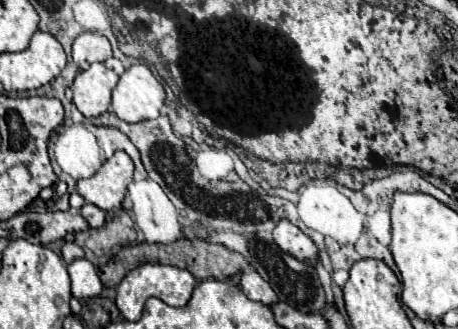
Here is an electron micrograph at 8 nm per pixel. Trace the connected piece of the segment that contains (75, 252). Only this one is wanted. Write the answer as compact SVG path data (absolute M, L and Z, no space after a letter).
M67 241L67 243L63 245L63 249L61 249L61 253L63 253L63 259L65 259L67 263L71 263L71 261L75 261L75 259L81 259L81 257L85 257L85 253L83 253L83 249L81 249L79 245L75 245L75 243L71 243L71 241Z

